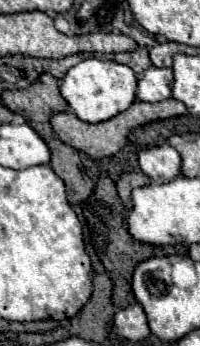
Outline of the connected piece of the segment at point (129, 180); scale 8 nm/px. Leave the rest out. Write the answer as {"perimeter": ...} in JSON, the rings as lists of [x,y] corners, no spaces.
{"perimeter":[[[128,172],[128,174],[124,174],[120,180],[118,180],[118,194],[120,194],[120,198],[122,198],[122,202],[124,202],[124,206],[130,210],[132,208],[132,198],[130,198],[130,194],[132,194],[132,190],[134,188],[140,188],[140,186],[146,186],[146,184],[150,184],[150,178],[148,176],[144,176],[142,172]]]}

